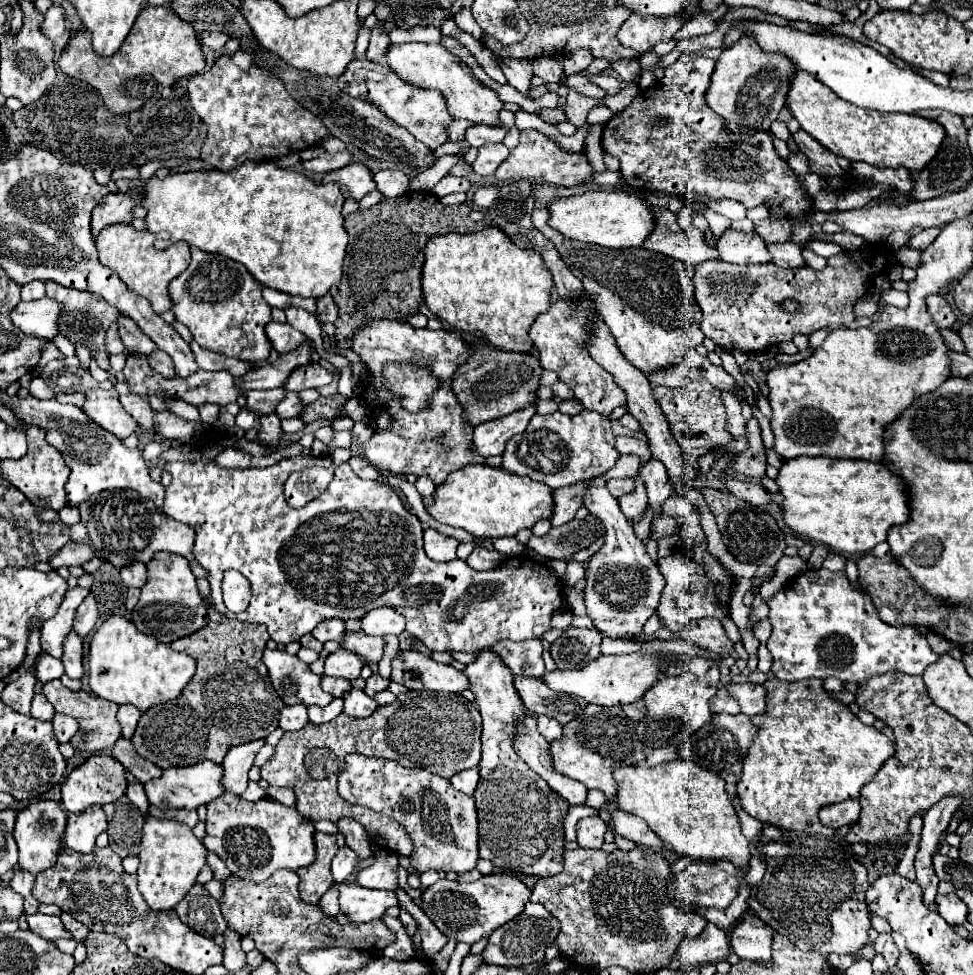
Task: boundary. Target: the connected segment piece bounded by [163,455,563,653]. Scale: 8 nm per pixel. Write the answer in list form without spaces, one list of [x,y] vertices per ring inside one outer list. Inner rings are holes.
[[[297,455],[297,457],[291,457],[291,459],[283,459],[279,461],[277,465],[273,467],[264,468],[247,468],[247,469],[221,469],[215,465],[215,461],[209,461],[209,463],[165,463],[165,471],[171,473],[171,483],[167,485],[167,495],[165,495],[165,501],[163,501],[163,513],[167,513],[169,517],[189,525],[195,529],[195,545],[193,545],[193,555],[195,559],[209,571],[209,583],[211,583],[211,589],[213,589],[213,601],[215,601],[215,609],[229,617],[229,619],[239,619],[239,621],[249,621],[249,623],[263,623],[267,625],[269,629],[269,637],[273,641],[277,641],[279,645],[287,645],[291,641],[299,641],[305,633],[311,633],[315,629],[317,623],[325,621],[325,619],[361,619],[367,611],[375,609],[375,607],[393,607],[395,611],[399,611],[405,619],[407,619],[407,631],[419,639],[427,649],[431,651],[465,651],[465,653],[477,653],[479,649],[485,649],[485,647],[491,647],[493,643],[497,641],[503,641],[503,639],[511,639],[511,641],[523,641],[523,639],[543,639],[543,635],[551,629],[551,617],[557,609],[561,609],[563,605],[563,583],[561,579],[555,579],[551,575],[551,571],[547,571],[547,565],[545,563],[539,563],[529,559],[529,557],[511,557],[507,559],[507,563],[503,563],[503,567],[497,567],[497,569],[489,569],[489,571],[473,571],[471,567],[467,567],[465,561],[447,561],[447,563],[435,563],[431,559],[427,559],[425,551],[423,551],[423,525],[421,521],[411,515],[399,495],[385,483],[377,483],[377,481],[365,481],[365,479],[359,479],[357,481],[357,475],[353,473],[353,469],[349,467],[349,463],[343,463],[341,467],[335,467],[335,475],[333,475],[333,483],[337,487],[341,487],[341,497],[339,497],[339,491],[331,491],[327,489],[325,493],[321,493],[319,497],[315,497],[309,507],[301,507],[301,509],[293,509],[287,505],[285,497],[283,497],[283,485],[287,481],[287,477],[299,469],[305,469],[305,467],[311,467],[311,465],[323,465],[323,467],[331,467],[331,457],[325,455],[325,457],[303,457],[303,455]],[[227,569],[237,569],[241,571],[249,581],[251,581],[251,591],[253,591],[253,599],[249,603],[249,607],[243,611],[243,613],[233,613],[225,607],[221,595],[221,581],[223,581],[223,573]]]

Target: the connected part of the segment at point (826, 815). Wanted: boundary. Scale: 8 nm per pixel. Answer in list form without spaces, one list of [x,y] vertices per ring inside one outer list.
[[[849,799],[849,801],[823,807],[819,811],[819,819],[823,825],[831,829],[839,829],[843,825],[853,825],[859,819],[859,811],[861,811],[859,799]]]

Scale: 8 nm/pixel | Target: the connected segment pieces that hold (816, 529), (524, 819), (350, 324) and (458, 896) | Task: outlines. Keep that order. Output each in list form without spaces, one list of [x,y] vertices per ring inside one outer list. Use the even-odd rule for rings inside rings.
[[[799,457],[783,461],[775,483],[779,485],[779,493],[783,495],[781,513],[787,527],[813,543],[827,545],[833,551],[843,553],[865,553],[871,551],[877,543],[885,541],[887,531],[893,525],[903,525],[909,521],[909,501],[905,493],[905,485],[899,477],[895,477],[883,463],[871,463],[863,459],[829,459],[829,457]]]
[[[481,651],[463,673],[469,679],[469,691],[475,695],[483,717],[481,779],[473,795],[479,815],[479,857],[489,859],[497,869],[509,873],[535,877],[557,875],[563,871],[563,819],[569,805],[523,763],[513,747],[517,725],[525,715],[525,707],[513,687],[513,675],[501,663],[499,655],[491,651]]]
[[[407,191],[395,199],[381,199],[371,209],[359,209],[345,219],[345,231],[349,235],[347,243],[347,259],[343,263],[343,279],[335,285],[329,293],[333,295],[339,307],[339,319],[335,321],[335,335],[341,347],[351,347],[351,335],[367,321],[367,319],[395,319],[405,321],[407,315],[417,313],[419,303],[423,303],[421,293],[421,267],[423,267],[423,249],[429,237],[443,235],[443,233],[475,233],[485,229],[487,223],[473,221],[469,217],[471,207],[469,203],[461,205],[441,205],[433,193],[425,191]]]
[[[503,873],[483,875],[473,883],[439,879],[435,885],[423,891],[419,907],[425,911],[425,915],[435,923],[435,927],[445,937],[453,937],[457,941],[473,945],[479,939],[489,937],[503,923],[517,917],[523,911],[525,903],[529,901],[529,895],[531,895],[531,889],[523,881]]]

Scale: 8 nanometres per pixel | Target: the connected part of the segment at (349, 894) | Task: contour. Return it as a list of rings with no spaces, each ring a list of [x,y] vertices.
[[[357,883],[339,885],[339,905],[341,911],[353,923],[367,923],[385,915],[389,907],[399,907],[399,899],[395,899],[393,891],[367,889]]]

